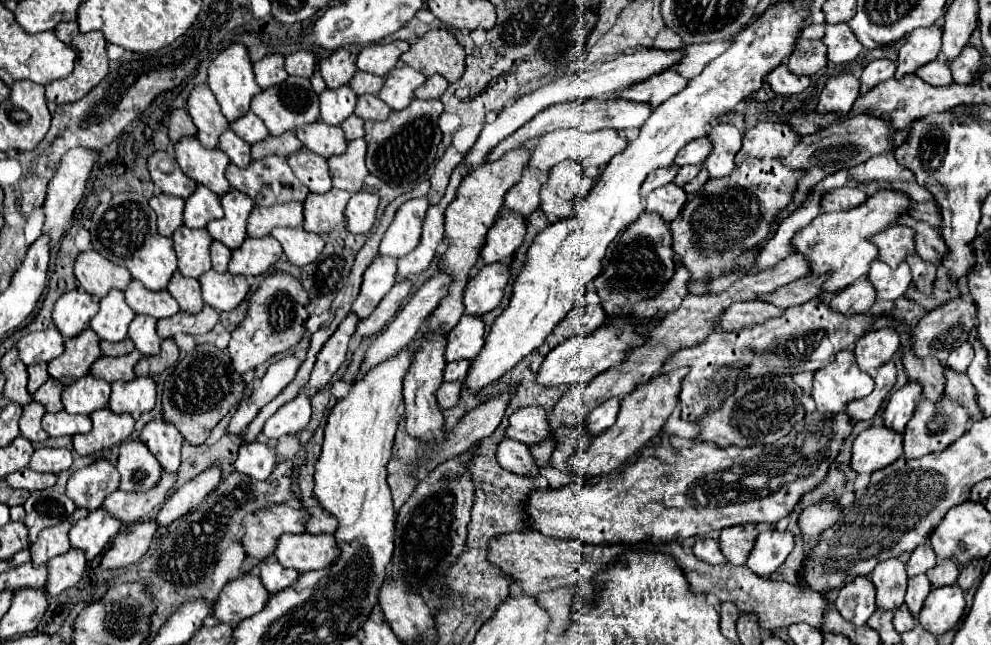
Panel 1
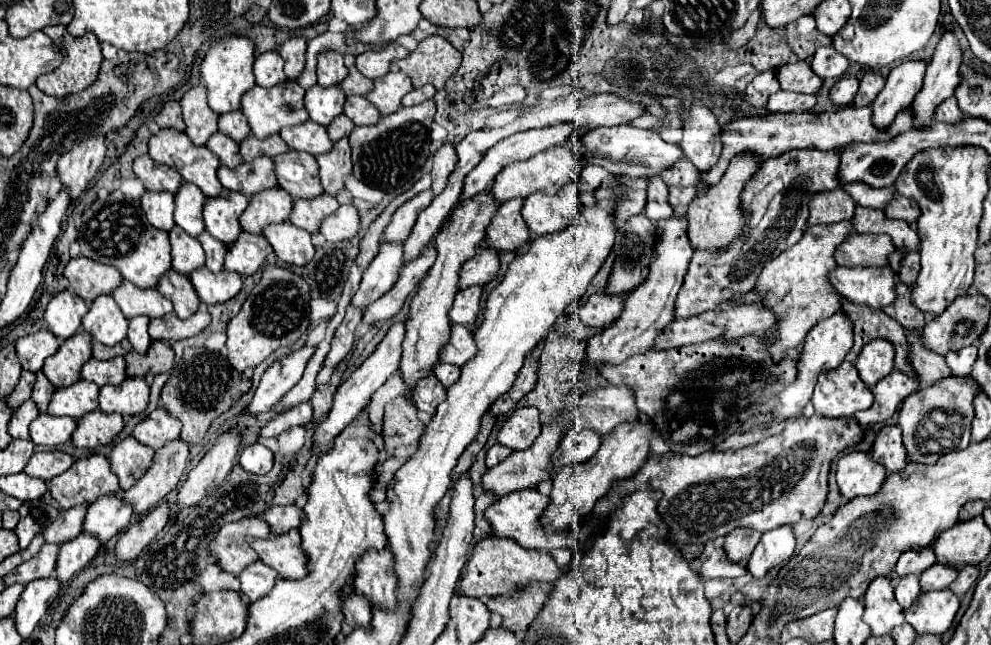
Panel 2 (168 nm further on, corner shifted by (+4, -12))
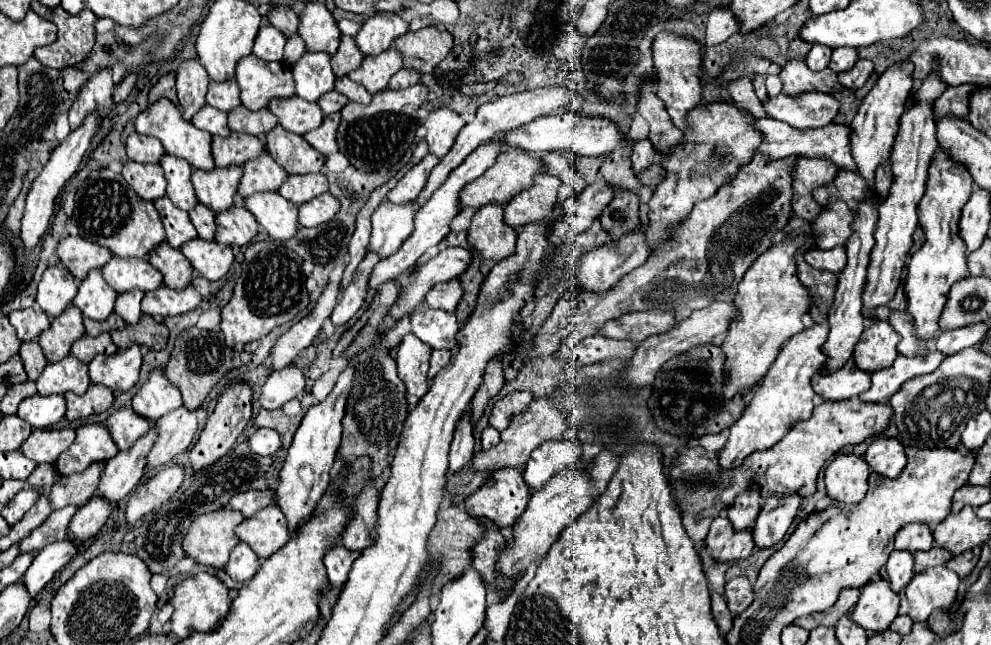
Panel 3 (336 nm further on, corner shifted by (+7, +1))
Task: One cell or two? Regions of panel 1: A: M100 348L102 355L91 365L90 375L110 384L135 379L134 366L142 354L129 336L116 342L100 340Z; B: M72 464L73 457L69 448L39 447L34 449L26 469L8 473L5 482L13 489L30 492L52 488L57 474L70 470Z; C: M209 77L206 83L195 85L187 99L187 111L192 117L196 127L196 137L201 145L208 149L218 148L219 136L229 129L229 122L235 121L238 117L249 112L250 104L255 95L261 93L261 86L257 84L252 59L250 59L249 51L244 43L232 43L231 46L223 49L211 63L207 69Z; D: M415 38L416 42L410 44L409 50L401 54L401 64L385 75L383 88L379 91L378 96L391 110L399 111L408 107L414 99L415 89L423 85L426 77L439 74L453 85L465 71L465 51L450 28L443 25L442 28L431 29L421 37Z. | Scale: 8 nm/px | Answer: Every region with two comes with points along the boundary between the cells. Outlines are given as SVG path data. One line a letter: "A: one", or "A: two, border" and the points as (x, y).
A: two, border (135, 350), (118, 356), (102, 354)
B: two, border (28, 467), (39, 471), (52, 472), (56, 475)
C: two, border (207, 83), (220, 106), (220, 110), (230, 121)
D: two, border (401, 64), (404, 63), (416, 68), (425, 78)

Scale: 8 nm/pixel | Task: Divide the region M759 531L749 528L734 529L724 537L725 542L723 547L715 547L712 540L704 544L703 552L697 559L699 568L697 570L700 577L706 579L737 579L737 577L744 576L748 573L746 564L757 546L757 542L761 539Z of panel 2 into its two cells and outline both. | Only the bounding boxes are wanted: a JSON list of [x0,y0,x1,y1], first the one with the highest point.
[[723,528,761,564],[697,540,748,579]]

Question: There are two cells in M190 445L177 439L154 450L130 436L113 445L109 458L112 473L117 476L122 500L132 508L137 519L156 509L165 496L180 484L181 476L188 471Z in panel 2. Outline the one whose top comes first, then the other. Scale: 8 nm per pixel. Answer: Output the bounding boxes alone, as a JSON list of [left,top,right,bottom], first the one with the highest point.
[[109,436,155,492],[122,439,190,519]]

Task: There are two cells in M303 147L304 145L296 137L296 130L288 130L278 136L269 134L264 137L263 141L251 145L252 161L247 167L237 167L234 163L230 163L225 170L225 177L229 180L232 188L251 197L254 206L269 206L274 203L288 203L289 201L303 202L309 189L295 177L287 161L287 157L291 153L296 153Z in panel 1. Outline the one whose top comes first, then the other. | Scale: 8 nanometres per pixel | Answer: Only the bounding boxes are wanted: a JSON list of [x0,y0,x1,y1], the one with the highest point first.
[[250,130,302,160],[225,155,309,206]]

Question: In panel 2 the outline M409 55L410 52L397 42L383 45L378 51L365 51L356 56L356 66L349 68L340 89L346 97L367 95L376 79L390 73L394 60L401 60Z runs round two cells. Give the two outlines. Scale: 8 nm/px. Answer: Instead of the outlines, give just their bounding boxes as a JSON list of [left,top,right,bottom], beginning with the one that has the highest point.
[[356,42,410,81],[340,66,374,97]]

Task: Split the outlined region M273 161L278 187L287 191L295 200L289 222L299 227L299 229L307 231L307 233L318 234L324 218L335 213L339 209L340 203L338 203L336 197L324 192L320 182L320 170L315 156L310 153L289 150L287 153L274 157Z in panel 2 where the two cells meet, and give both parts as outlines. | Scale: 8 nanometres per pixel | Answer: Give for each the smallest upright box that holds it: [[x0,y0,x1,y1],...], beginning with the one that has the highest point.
[[273,150,324,200],[289,192,339,234]]

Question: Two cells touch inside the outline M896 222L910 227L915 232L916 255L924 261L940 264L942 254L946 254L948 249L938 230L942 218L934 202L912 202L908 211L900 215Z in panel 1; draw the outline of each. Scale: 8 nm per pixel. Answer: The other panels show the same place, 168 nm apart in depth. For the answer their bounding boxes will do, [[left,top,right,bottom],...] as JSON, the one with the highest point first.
[[907,202,942,229],[896,212,948,264]]

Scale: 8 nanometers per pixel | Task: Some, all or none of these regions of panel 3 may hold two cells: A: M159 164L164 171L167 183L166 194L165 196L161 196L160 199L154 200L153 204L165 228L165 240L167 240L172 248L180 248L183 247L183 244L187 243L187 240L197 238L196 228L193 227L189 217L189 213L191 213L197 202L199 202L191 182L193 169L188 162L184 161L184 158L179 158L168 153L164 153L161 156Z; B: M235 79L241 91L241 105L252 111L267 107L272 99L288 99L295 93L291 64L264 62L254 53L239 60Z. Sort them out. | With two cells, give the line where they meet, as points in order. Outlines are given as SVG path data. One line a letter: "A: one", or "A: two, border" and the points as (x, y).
A: two, border (165, 196), (177, 206), (188, 213)
B: one

